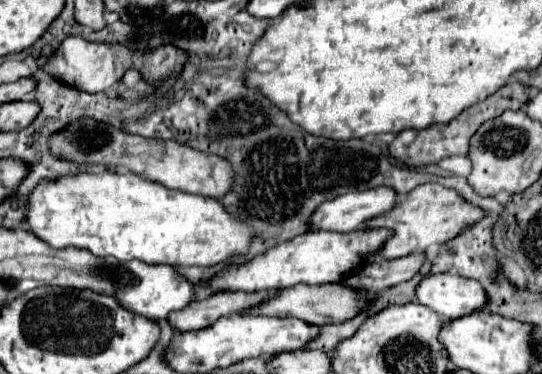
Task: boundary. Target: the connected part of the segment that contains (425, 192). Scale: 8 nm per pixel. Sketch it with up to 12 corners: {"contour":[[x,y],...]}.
{"contour":[[421,184],[367,226],[395,230],[379,252],[429,250],[485,218],[441,184]]}

